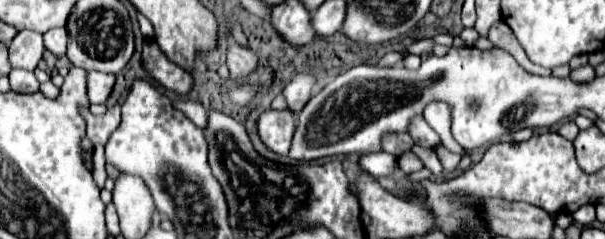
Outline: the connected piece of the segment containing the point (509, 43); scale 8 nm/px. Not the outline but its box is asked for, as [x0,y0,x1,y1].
[488,20,550,76]

